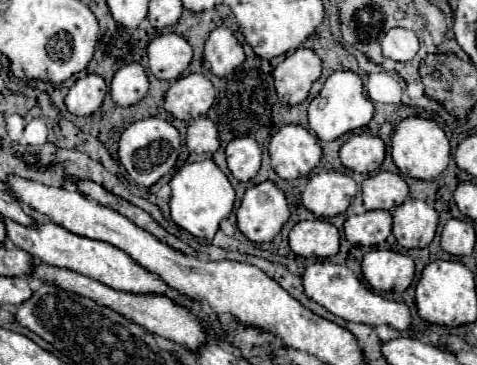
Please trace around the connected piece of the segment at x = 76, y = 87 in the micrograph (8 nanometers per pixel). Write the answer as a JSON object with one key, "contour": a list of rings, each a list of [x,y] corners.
{"contour":[[[85,74],[71,86],[65,104],[71,114],[87,116],[101,106],[105,94],[107,94],[105,80],[99,74]]]}

